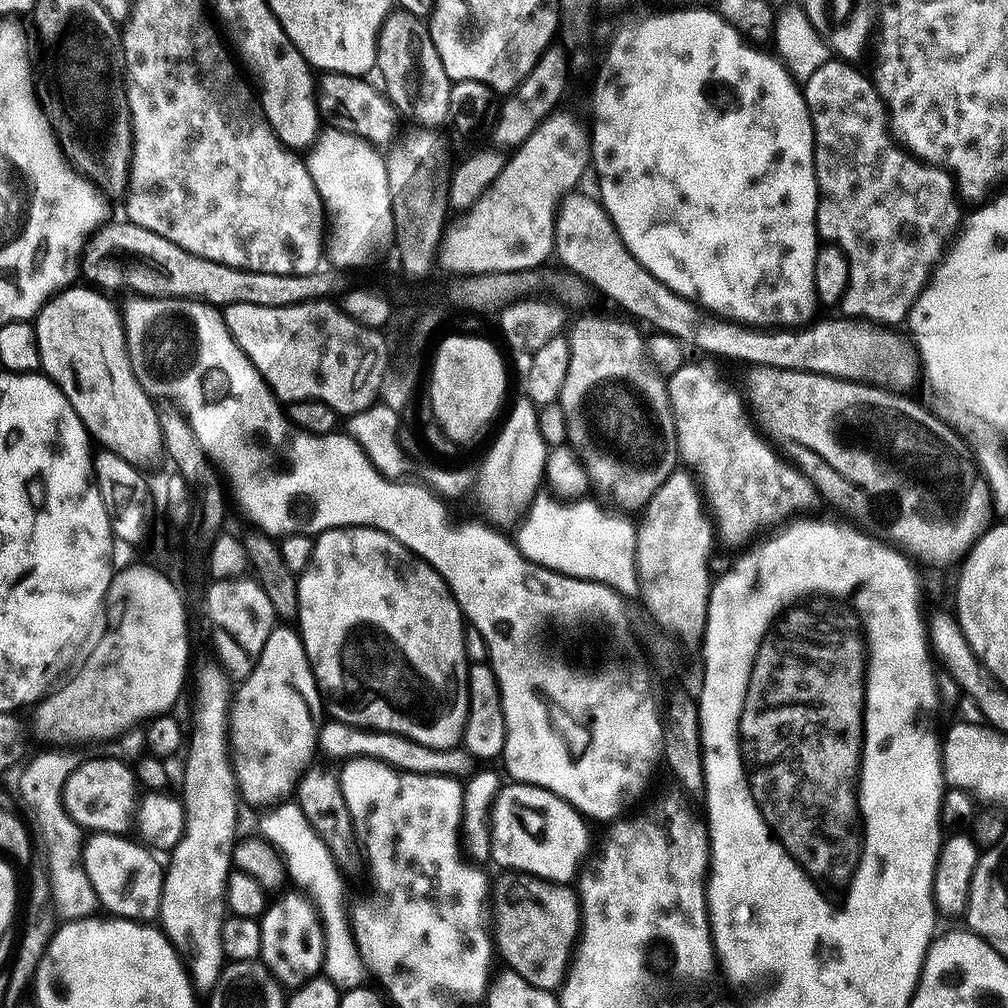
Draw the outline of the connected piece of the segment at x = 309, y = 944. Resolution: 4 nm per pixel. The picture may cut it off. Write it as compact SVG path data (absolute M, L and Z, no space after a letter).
M291 890L273 899L259 917L262 946L259 959L285 989L301 988L307 980L321 975L324 967L324 925L315 904L299 891Z

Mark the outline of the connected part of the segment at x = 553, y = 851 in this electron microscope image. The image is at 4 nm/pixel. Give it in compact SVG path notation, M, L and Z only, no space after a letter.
M508 782L500 789L496 801L492 803L492 858L491 863L501 864L501 869L525 872L527 876L537 876L552 880L555 884L568 884L578 876L576 867L588 852L588 828L585 817L572 805L567 804L558 794L533 784Z

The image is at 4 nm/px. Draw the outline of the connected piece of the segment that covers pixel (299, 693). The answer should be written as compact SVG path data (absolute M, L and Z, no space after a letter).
M277 626L273 628L270 638L266 638L266 646L262 646L262 654L258 654L254 657L254 663L256 664L252 668L252 673L245 678L241 684L235 689L232 697L232 703L230 705L230 711L228 713L228 738L230 741L230 755L232 758L232 768L236 771L236 786L239 795L243 797L245 801L248 800L252 804L268 804L264 806L272 806L277 802L283 801L285 798L293 795L297 782L300 781L300 776L306 769L313 763L312 755L317 755L318 752L318 720L315 720L312 715L316 711L321 711L322 697L320 695L320 688L316 684L316 675L312 673L312 667L308 661L308 655L304 649L304 643L300 637L299 631L295 627L283 628L283 626Z

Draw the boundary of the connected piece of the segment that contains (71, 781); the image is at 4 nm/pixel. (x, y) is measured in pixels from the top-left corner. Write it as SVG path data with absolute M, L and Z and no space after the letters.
M88 760L80 762L66 778L64 808L70 818L84 830L127 833L133 827L138 807L136 773L120 760Z

